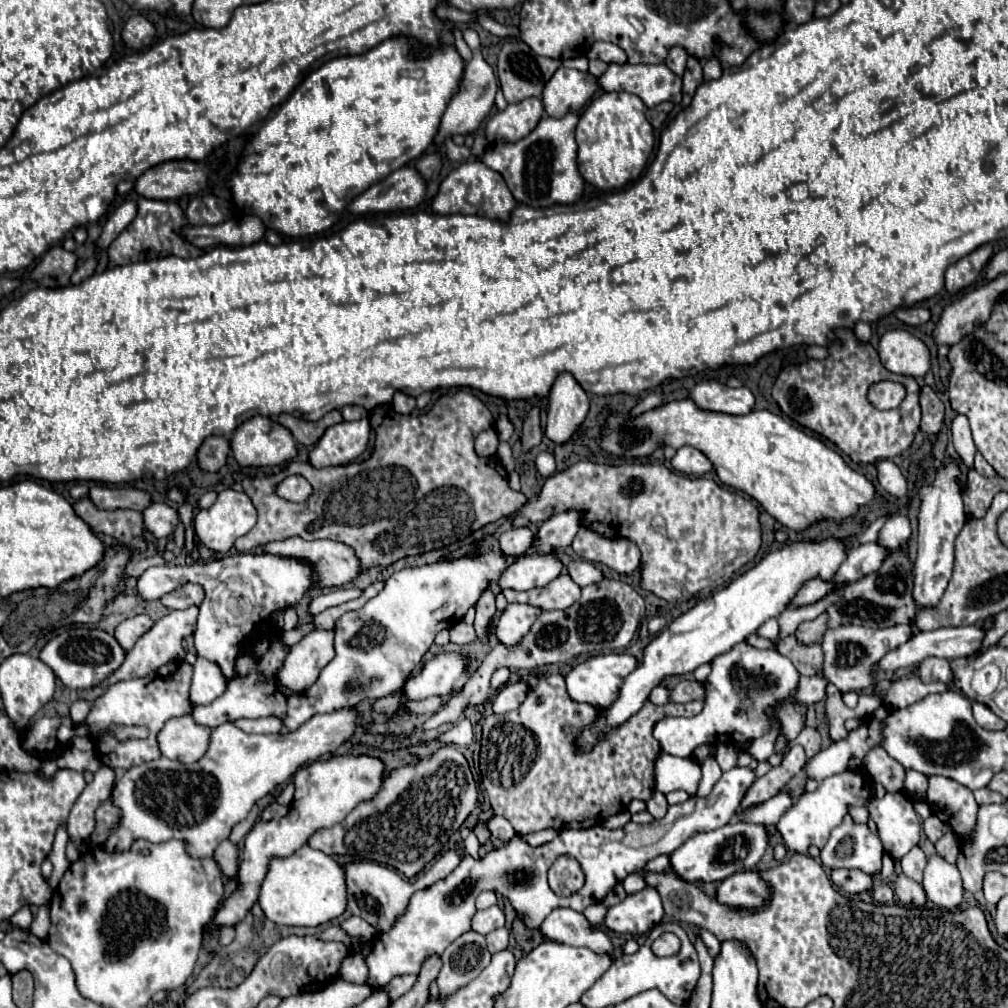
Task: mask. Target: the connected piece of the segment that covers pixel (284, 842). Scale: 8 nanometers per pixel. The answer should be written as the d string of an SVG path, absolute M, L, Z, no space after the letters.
M343 755L343 757L333 757L329 761L315 761L307 767L301 767L293 779L295 797L293 797L289 813L279 821L267 821L267 823L257 821L255 827L249 831L243 843L241 865L237 873L237 879L241 881L241 885L225 901L225 907L221 907L219 913L215 915L215 929L225 925L235 925L237 921L241 921L241 917L245 917L245 909L249 909L249 905L257 901L259 885L265 877L269 857L273 855L287 857L295 853L301 845L305 845L307 839L317 829L333 827L341 823L357 803L367 801L369 797L373 797L373 793L377 793L377 789L381 787L381 779L383 779L383 763L367 755L361 755L361 757Z

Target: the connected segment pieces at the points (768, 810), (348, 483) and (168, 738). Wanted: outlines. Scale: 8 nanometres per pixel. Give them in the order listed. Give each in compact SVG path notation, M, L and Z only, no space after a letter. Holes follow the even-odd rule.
M777 793L777 797L771 797L769 801L755 805L753 809L739 811L737 817L747 823L759 823L759 825L775 825L781 815L791 807L791 795Z
M467 391L443 395L425 415L399 415L391 405L377 407L371 415L371 427L377 431L377 439L373 455L367 461L323 469L315 469L311 463L289 463L279 475L245 479L243 489L253 501L259 519L247 535L235 541L235 549L239 553L249 553L269 541L281 541L289 537L303 537L307 541L333 539L351 547L355 551L355 557L359 559L361 569L369 571L373 567L389 567L403 557L423 555L459 543L481 527L503 517L511 517L527 503L521 491L513 491L509 487L507 471L501 461L497 461L497 457L483 459L475 453L475 437L481 431L493 427L493 415L475 395ZM289 475L301 475L311 483L313 493L307 501L293 503L277 495L277 485ZM443 487L451 491L455 489L457 497L453 493L447 493L447 497L427 497L427 493Z
M175 717L167 721L159 733L159 747L161 753L169 759L181 763L195 763L199 761L211 741L211 729L193 721L193 717Z

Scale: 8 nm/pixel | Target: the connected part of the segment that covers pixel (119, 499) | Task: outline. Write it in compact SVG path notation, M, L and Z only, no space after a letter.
M95 485L95 487L91 487L89 497L99 509L143 511L153 503L153 499L147 491L135 489L135 487L101 487L101 485Z

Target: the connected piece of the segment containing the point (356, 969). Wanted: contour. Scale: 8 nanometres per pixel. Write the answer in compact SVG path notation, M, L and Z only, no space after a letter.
M369 945L357 953L357 955L349 955L343 963L341 963L341 979L345 981L353 981L353 983L365 983L365 955L369 953Z

